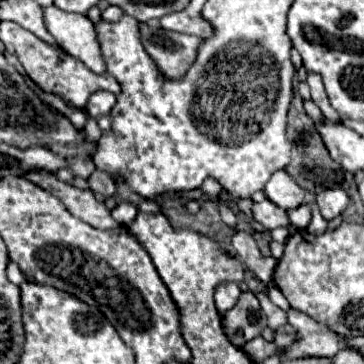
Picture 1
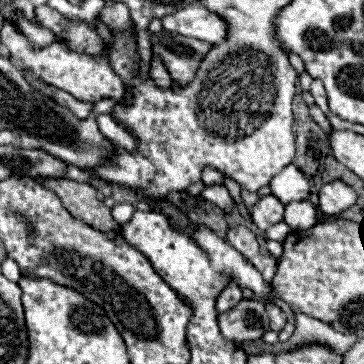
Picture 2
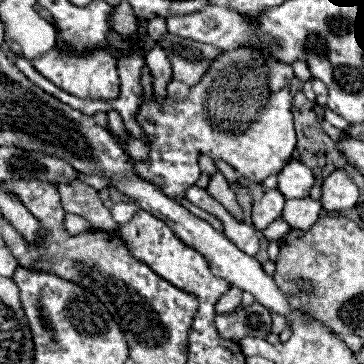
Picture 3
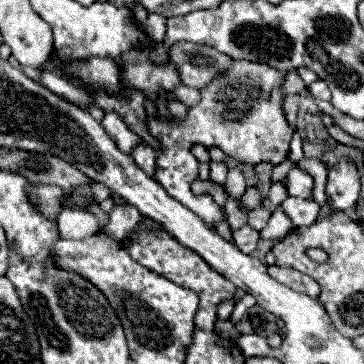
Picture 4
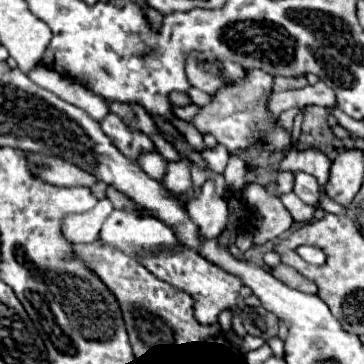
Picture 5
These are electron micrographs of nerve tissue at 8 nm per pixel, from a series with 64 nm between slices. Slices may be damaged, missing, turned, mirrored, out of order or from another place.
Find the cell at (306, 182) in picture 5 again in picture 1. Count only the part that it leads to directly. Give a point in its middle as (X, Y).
(281, 189)

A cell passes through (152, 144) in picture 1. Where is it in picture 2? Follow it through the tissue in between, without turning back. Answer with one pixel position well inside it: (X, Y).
(237, 116)

